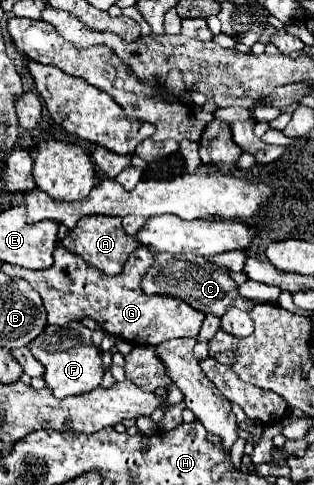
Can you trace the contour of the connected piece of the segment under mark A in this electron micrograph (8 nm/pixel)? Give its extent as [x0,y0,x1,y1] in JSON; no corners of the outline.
[59,215,139,275]

